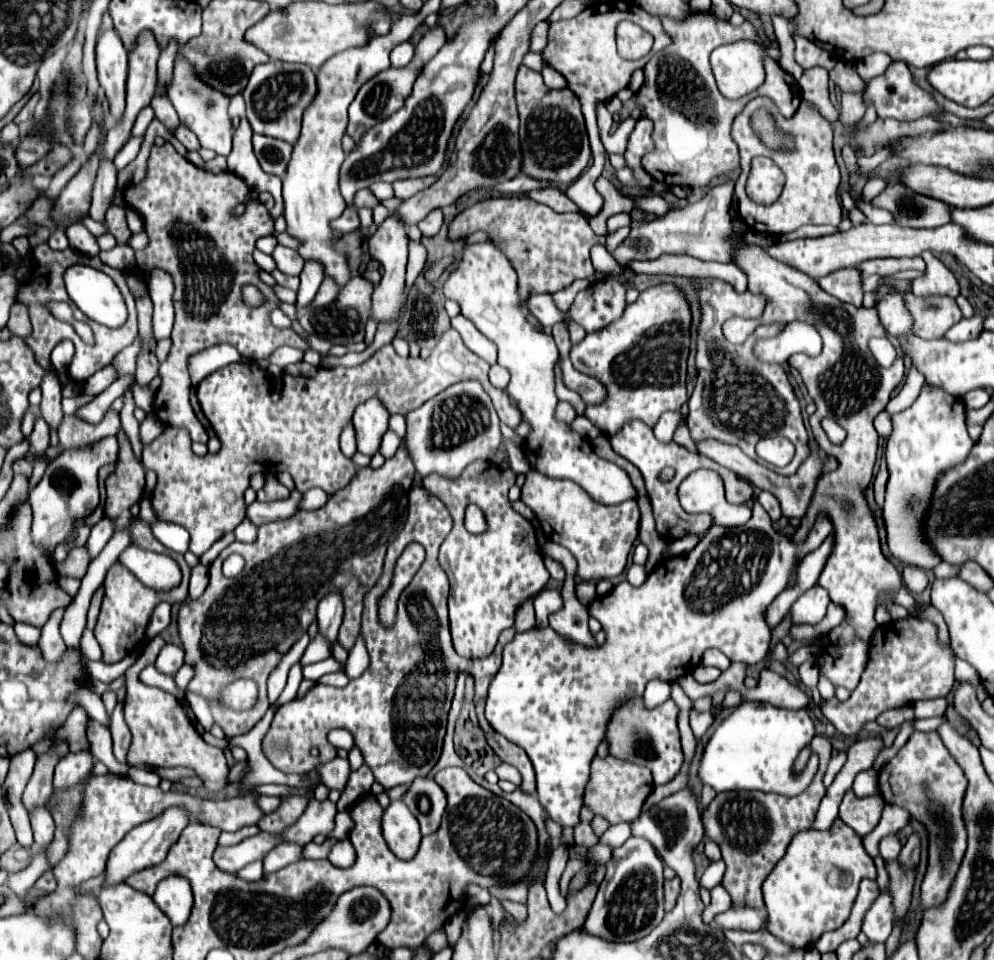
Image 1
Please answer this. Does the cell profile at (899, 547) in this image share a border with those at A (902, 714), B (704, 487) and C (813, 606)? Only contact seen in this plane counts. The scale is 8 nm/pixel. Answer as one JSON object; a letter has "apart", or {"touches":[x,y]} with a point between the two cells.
{"A":"apart","B":"apart","C":"apart"}

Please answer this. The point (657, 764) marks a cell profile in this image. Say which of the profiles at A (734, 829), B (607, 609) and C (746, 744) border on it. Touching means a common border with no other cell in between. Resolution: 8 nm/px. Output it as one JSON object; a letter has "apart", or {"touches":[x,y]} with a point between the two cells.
{"A":"apart","B":{"touches":[616,708]},"C":"apart"}

